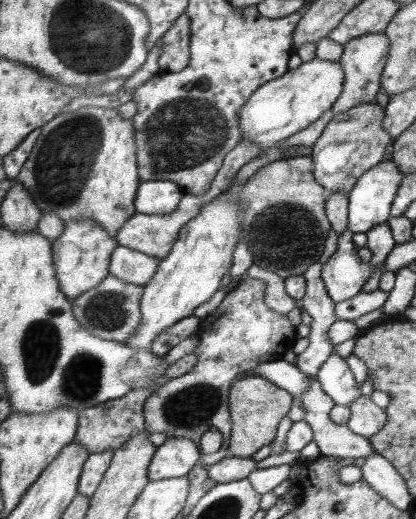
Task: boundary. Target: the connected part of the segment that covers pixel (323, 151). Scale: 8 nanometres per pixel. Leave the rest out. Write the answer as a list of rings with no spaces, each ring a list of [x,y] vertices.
[[[375,101],[364,102],[349,108],[346,112],[341,112],[333,116],[333,119],[324,127],[320,138],[311,148],[313,160],[313,175],[315,181],[321,184],[330,194],[345,192],[349,194],[356,181],[369,168],[375,167],[379,162],[387,159],[390,149],[390,142],[393,138],[384,130],[383,120],[385,109]]]

